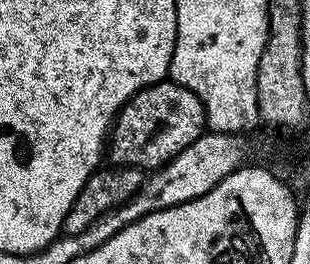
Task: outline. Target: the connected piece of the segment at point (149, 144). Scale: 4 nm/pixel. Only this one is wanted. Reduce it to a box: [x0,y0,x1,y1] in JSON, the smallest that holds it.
[110,79,205,171]

